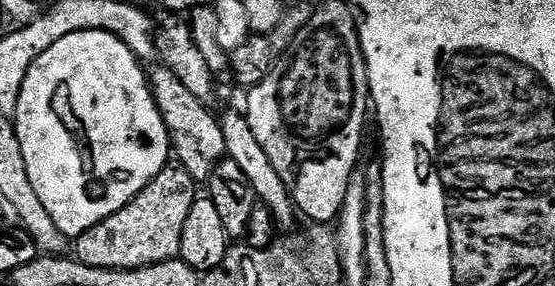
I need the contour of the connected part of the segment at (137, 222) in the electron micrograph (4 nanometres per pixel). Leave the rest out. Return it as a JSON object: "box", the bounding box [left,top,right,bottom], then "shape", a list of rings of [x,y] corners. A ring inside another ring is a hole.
{"box":[75,164,199,270],"shape":[[[170,164],[155,177],[119,212],[92,226],[75,240],[75,257],[91,268],[138,270],[160,262],[172,262],[180,255],[183,224],[187,212],[197,203],[199,184],[180,164]]]}

